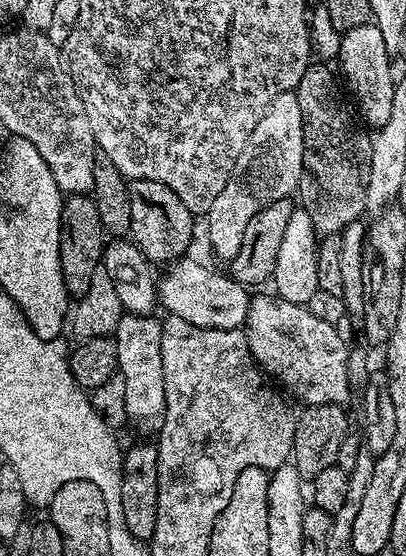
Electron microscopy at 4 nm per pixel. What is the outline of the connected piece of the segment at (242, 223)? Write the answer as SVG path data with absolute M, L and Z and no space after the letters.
M295 91L278 94L278 98L274 98L274 102L270 102L262 114L258 126L254 126L246 146L242 146L238 154L238 162L234 162L234 170L230 170L230 178L226 178L226 186L222 186L222 191L218 193L218 198L214 198L206 214L208 244L218 259L230 262L236 257L242 247L242 234L246 234L246 225L250 218L254 218L254 214L258 214L258 210L275 200L291 197L297 191L303 173L303 126L302 107L298 104Z

